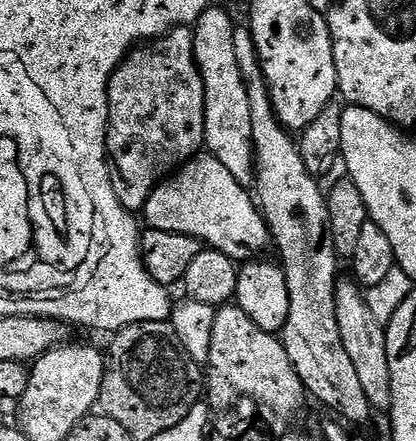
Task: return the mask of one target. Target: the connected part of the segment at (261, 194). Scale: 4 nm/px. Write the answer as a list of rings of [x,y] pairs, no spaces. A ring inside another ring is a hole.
[[[242,25],[234,32],[236,41],[236,61],[240,65],[240,73],[248,89],[248,109],[252,109],[252,141],[254,142],[254,161],[256,164],[256,202],[262,217],[270,229],[273,246],[278,246],[277,258],[286,273],[288,285],[288,317],[280,338],[288,353],[288,361],[296,369],[300,381],[306,386],[307,396],[319,399],[330,411],[339,415],[339,420],[347,419],[350,423],[366,423],[372,416],[372,408],[360,385],[359,375],[348,357],[340,339],[339,322],[336,321],[336,285],[340,278],[338,266],[340,260],[336,253],[336,245],[332,241],[332,225],[328,221],[328,205],[319,180],[308,173],[308,165],[304,165],[304,157],[300,155],[298,139],[282,126],[274,105],[270,100],[270,91],[266,88],[266,78],[262,75],[262,66],[258,60],[258,50],[254,44],[254,35],[249,26]]]

